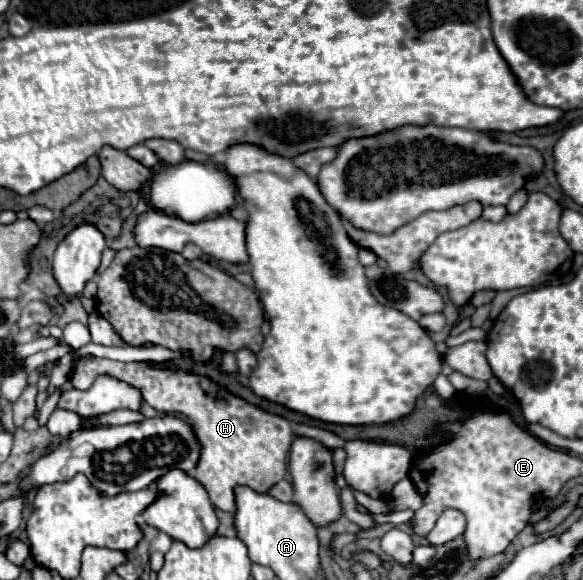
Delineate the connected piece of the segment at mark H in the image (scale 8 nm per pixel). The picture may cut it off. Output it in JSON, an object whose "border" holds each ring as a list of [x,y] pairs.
{"border":[[[79,357],[73,365],[71,383],[75,389],[89,389],[99,375],[111,375],[141,389],[143,399],[167,415],[185,415],[187,423],[197,431],[201,443],[201,459],[193,469],[193,477],[207,489],[211,503],[227,513],[235,511],[235,485],[249,485],[255,491],[267,491],[287,471],[287,453],[293,443],[291,423],[285,417],[267,413],[245,399],[229,393],[209,377],[183,369],[155,367],[153,363],[121,363],[101,357]]]}

